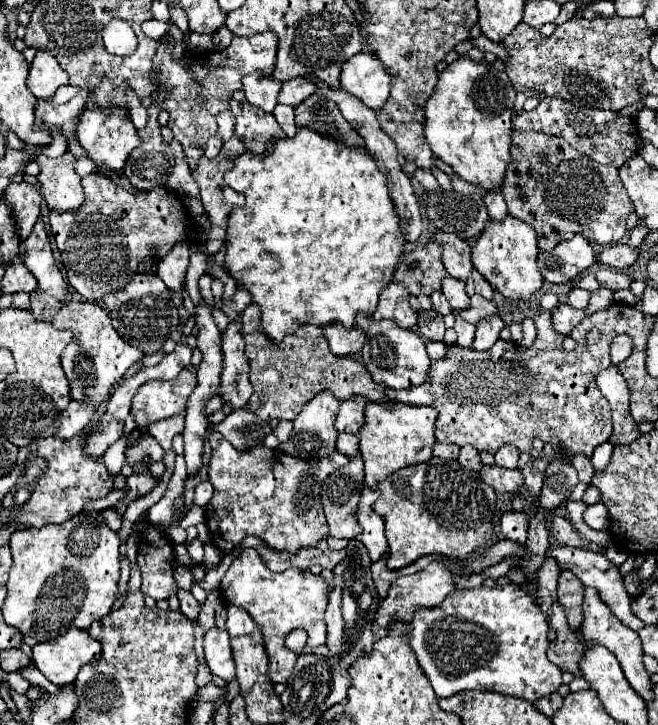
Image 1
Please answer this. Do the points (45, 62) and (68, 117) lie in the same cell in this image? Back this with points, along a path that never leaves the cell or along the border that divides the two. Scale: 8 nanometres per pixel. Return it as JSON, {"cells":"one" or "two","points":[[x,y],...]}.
{"cells":"two","points":[[37,100],[51,101],[53,100],[54,95],[57,93],[57,90],[61,88],[61,86],[70,84]]}

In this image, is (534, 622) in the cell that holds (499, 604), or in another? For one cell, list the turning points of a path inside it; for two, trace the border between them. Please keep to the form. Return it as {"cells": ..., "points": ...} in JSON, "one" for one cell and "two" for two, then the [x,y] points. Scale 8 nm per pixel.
{"cells":"one","points":[[517,615]]}

